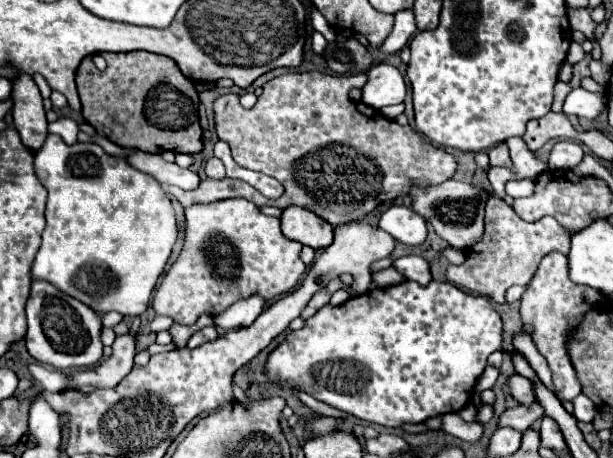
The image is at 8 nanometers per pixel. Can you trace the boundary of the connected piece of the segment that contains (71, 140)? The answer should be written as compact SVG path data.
M60 117L58 121L54 121L54 123L48 125L48 133L56 133L56 135L62 137L64 143L74 145L74 143L76 143L76 135L78 135L78 125L76 125L76 121L72 121L72 119Z

